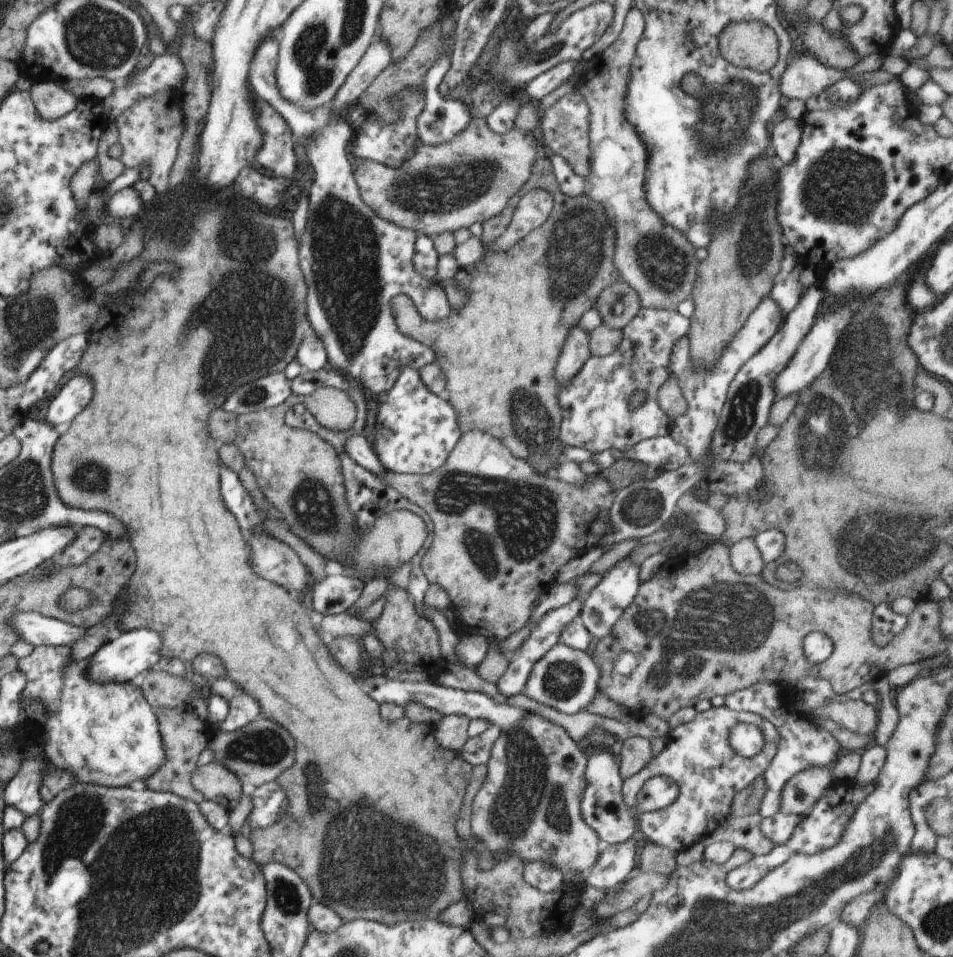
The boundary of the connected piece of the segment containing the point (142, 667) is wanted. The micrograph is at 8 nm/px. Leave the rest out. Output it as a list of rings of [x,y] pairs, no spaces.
[[[133,629],[123,631],[114,640],[105,641],[89,658],[87,658],[84,674],[89,681],[94,683],[114,682],[127,683],[133,676],[147,672],[153,667],[158,667],[160,656],[160,635],[150,629]]]

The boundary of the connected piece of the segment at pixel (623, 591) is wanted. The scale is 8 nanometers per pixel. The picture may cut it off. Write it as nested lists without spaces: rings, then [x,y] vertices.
[[[621,559],[617,565],[605,571],[601,581],[591,590],[582,601],[578,619],[593,638],[603,638],[609,634],[612,626],[621,618],[622,612],[633,602],[638,591],[638,566]]]

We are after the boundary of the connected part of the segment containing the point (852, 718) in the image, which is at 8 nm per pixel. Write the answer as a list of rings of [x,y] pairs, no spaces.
[[[859,699],[834,702],[830,706],[826,718],[841,728],[861,735],[873,733],[878,719],[877,706]]]

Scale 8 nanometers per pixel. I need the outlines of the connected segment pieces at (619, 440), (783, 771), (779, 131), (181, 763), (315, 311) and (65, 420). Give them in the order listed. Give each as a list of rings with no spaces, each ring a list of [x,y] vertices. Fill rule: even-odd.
[[[640,307],[637,311],[637,314],[621,329],[622,340],[620,344],[617,345],[613,352],[610,352],[608,355],[598,357],[595,355],[590,355],[588,359],[583,363],[583,366],[576,372],[576,376],[572,378],[571,381],[565,383],[560,391],[557,392],[558,405],[560,406],[562,419],[560,420],[560,431],[559,431],[559,440],[565,445],[575,446],[579,448],[585,448],[593,453],[601,452],[602,450],[619,450],[619,452],[628,451],[633,445],[636,445],[639,441],[650,439],[653,437],[658,437],[661,435],[667,435],[670,432],[671,420],[669,420],[667,414],[660,409],[658,405],[657,393],[659,387],[665,382],[665,379],[668,377],[668,366],[669,366],[669,357],[672,346],[677,342],[678,338],[681,338],[689,330],[689,318],[685,318],[680,315],[676,310],[675,311],[662,311],[659,309],[653,309],[651,307],[645,308]],[[635,388],[641,388],[647,392],[647,400],[635,408],[635,410],[627,410],[627,396],[635,390]]]
[[[762,682],[739,689],[729,693],[724,698],[724,706],[734,711],[747,711],[767,719],[779,733],[779,740],[775,756],[771,759],[769,766],[761,774],[766,784],[765,792],[760,802],[758,813],[760,817],[773,816],[779,812],[780,794],[783,785],[794,774],[808,769],[809,767],[827,767],[831,766],[837,760],[842,751],[839,743],[824,730],[811,726],[806,721],[807,715],[799,715],[793,710],[787,708],[781,689],[778,684]]]
[[[784,116],[783,120],[773,126],[770,137],[771,148],[784,165],[790,163],[799,141],[799,121]]]
[[[187,708],[187,712],[181,714],[181,726],[158,726],[158,731],[164,746],[164,762],[157,771],[141,781],[140,785],[154,791],[170,792],[195,804],[199,804],[204,798],[201,796],[201,793],[198,793],[193,788],[190,776],[196,767],[195,762],[197,762],[199,752],[206,747],[208,742],[208,725],[201,719],[197,720],[197,716],[193,716],[191,710],[188,712]]]
[[[280,28],[273,29],[272,33],[256,46],[249,61],[246,79],[252,94],[272,106],[290,128],[295,141],[299,141],[306,148],[311,170],[310,180],[313,184],[309,188],[306,223],[298,240],[299,268],[306,286],[305,316],[310,331],[321,341],[325,349],[329,368],[345,372],[347,376],[357,380],[367,397],[383,396],[391,390],[402,370],[412,368],[418,372],[419,369],[436,360],[435,351],[399,332],[390,310],[392,298],[405,295],[411,308],[417,312],[417,316],[429,322],[447,318],[451,308],[441,286],[421,278],[413,270],[411,256],[413,256],[416,232],[379,218],[361,200],[352,173],[354,163],[347,155],[353,132],[348,117],[335,117],[329,104],[314,108],[312,111],[302,111],[298,106],[289,104],[279,96],[274,75],[279,34]]]
[[[79,374],[70,378],[48,402],[45,421],[60,432],[73,420],[77,413],[90,401],[94,386],[89,375]]]

